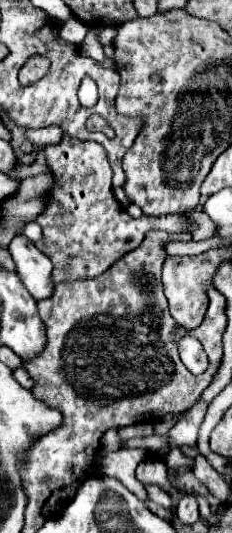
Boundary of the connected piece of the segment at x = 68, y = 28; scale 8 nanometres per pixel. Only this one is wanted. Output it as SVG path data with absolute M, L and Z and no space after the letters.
M71 17L67 23L61 25L63 37L65 37L67 41L71 41L71 43L81 43L81 41L85 39L87 31L89 31L89 27L83 25L83 21L79 21L79 19L75 19L75 17Z

